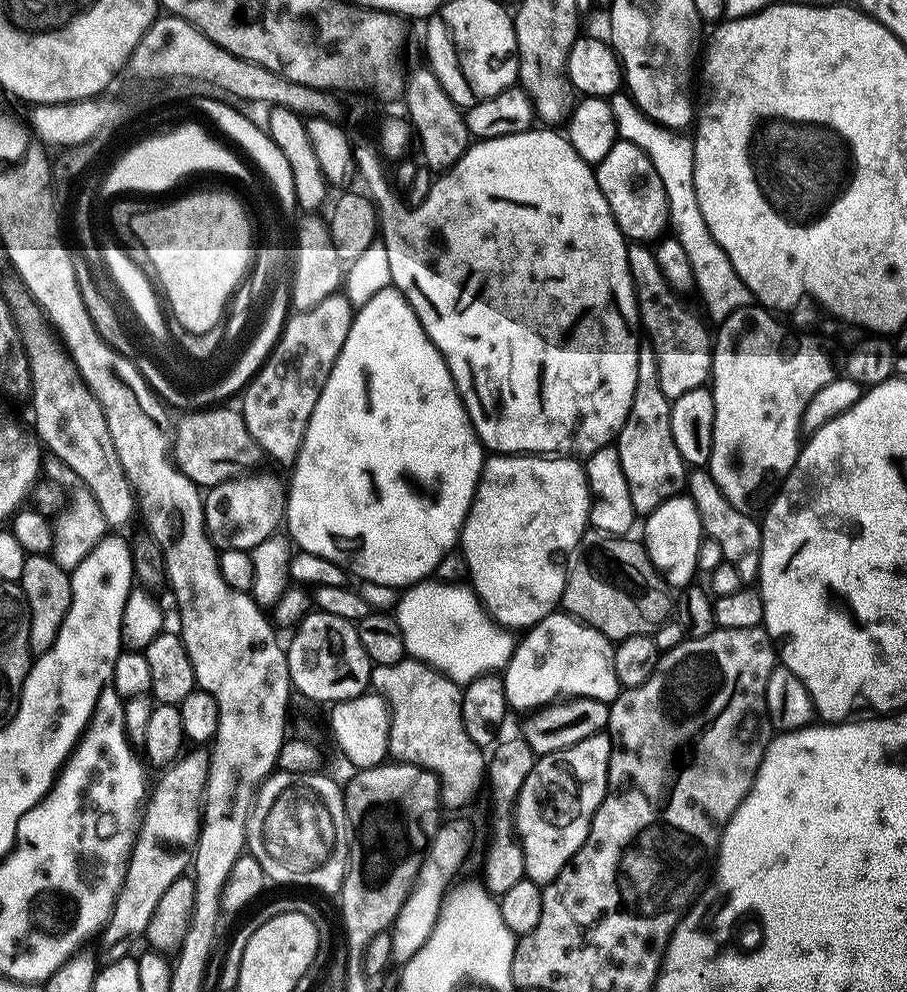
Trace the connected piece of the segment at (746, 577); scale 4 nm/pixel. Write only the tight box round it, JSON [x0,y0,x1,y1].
[686,466,762,582]

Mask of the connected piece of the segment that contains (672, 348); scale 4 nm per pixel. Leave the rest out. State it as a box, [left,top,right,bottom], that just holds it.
[628,242,714,402]

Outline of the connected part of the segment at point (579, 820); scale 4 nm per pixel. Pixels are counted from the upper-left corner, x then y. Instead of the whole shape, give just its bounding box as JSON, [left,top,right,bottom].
[514,731,612,886]

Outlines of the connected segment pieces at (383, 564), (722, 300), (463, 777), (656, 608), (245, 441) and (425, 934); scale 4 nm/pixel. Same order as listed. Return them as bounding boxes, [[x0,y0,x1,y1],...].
[[286,286,486,589],[611,94,753,322],[371,658,486,809],[563,530,674,642],[170,406,262,488],[391,820,472,966]]

